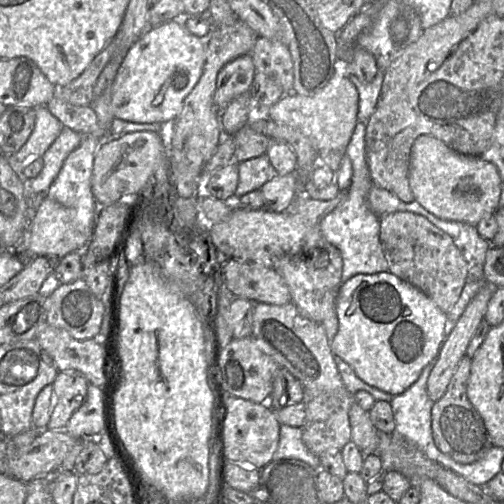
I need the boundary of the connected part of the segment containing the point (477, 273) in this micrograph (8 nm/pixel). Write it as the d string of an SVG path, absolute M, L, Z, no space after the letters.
M421 204L420 206L425 211L425 217L433 221L432 224L447 233L454 240L455 244L462 250L468 261L467 282L463 287L458 301L447 312L449 325L454 325L461 317L470 301L478 293L483 284L486 283L486 281L484 280L483 266L485 263L486 252L490 248L491 243L478 234L475 226L458 221L442 220L426 210Z

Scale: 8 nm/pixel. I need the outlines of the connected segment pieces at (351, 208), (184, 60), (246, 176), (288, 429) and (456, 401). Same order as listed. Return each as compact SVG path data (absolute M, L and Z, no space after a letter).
M356 121L351 138L345 148L344 155L349 157L353 168L348 199L324 215L318 223L323 238L341 253L343 283L356 274L373 274L389 270L379 240L380 219L370 209L367 202L373 183L369 175L365 155L365 131L365 124Z
M173 20L146 29L127 52L112 83L112 111L115 118L140 124L165 124L180 114L185 98L197 84L206 59L206 42L190 34Z
M267 154L240 162L238 174L239 179L234 199L239 199L251 191L260 190L267 181L277 175Z
M281 425L278 447L273 455L273 460L279 459L297 459L321 469L320 457L309 451L303 442L301 427Z
M465 355L459 362L445 394L433 403L431 411L432 433L440 451L458 463L470 464L479 460L494 445L484 421L467 396L471 358Z

